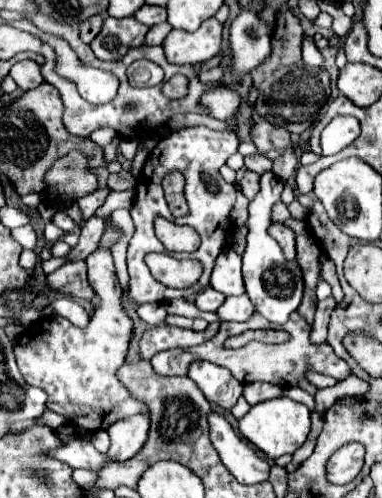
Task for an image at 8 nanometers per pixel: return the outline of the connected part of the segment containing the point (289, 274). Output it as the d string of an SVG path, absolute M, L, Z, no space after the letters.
M265 171L261 175L261 189L257 197L249 205L249 235L247 235L247 247L243 253L243 283L245 293L249 295L251 303L255 305L255 311L261 313L269 323L273 325L285 325L289 315L299 307L301 295L303 295L303 279L297 263L287 263L283 259L283 253L273 237L267 235L267 227L271 225L271 207L279 201L283 191L283 181L273 173Z

